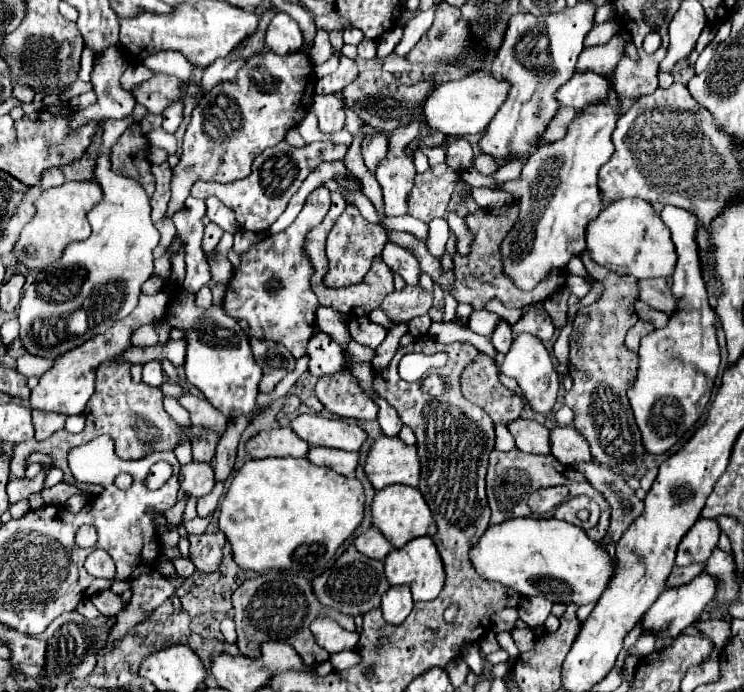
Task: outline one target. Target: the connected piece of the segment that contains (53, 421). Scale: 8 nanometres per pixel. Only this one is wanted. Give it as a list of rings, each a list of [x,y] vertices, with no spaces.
[[[33,412],[33,426],[35,426],[35,440],[45,440],[49,438],[53,432],[57,432],[61,428],[59,420],[65,420],[67,416],[55,414],[55,412]]]

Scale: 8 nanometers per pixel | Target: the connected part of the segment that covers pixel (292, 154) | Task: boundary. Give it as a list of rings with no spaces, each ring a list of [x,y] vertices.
[[[329,140],[325,142],[313,142],[303,148],[293,148],[287,142],[281,142],[273,148],[267,148],[261,152],[255,162],[253,162],[253,172],[237,182],[231,184],[219,184],[219,182],[205,182],[197,180],[191,188],[193,198],[207,200],[209,196],[217,196],[227,208],[235,212],[237,224],[241,230],[251,230],[251,232],[261,232],[267,230],[287,208],[287,202],[291,196],[299,190],[301,182],[309,176],[311,170],[323,160],[339,160],[345,158],[347,154],[347,144],[333,144]]]

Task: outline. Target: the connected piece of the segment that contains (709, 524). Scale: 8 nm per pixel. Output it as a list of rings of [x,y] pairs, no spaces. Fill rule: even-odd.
[[[699,518],[697,524],[683,536],[679,548],[677,548],[677,566],[689,566],[695,562],[705,562],[713,548],[717,548],[721,536],[721,528],[715,520]]]

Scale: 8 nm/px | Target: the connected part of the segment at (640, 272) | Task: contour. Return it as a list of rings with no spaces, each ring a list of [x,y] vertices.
[[[623,198],[623,200],[617,200],[613,204],[605,206],[601,210],[601,214],[597,216],[597,220],[589,222],[589,228],[585,232],[585,240],[587,240],[589,256],[599,266],[605,266],[611,272],[633,274],[635,278],[661,278],[661,276],[669,278],[669,276],[673,276],[675,246],[673,246],[673,240],[671,240],[671,232],[663,224],[659,214],[653,210],[653,206],[645,200],[641,200],[641,198]]]

